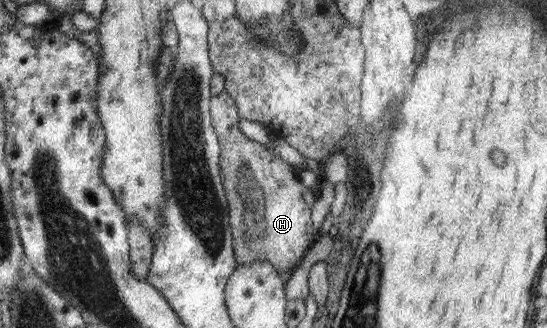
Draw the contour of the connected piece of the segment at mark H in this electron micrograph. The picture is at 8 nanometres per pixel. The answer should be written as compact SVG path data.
M223 90L216 96L213 96L213 126L217 126L217 134L221 134L221 144L220 144L220 170L223 177L224 190L226 191L228 197L228 204L230 207L230 225L232 227L232 235L235 238L233 242L233 247L235 250L236 261L238 265L251 264L252 262L257 261L258 259L269 260L272 265L277 270L285 271L288 268L295 268L297 264L301 262L301 258L304 257L307 248L313 244L313 238L315 238L315 230L313 230L313 221L311 218L311 208L309 204L303 200L303 184L297 180L295 168L292 166L292 163L287 164L287 160L278 155L271 149L267 149L264 144L260 142L255 142L253 139L250 139L248 135L245 135L243 132L239 132L239 115L237 114L237 107L235 106L236 102L233 102L233 97L230 94L227 94L227 91Z

